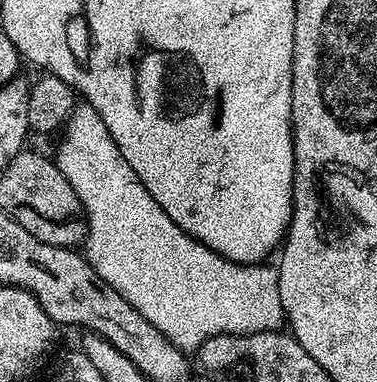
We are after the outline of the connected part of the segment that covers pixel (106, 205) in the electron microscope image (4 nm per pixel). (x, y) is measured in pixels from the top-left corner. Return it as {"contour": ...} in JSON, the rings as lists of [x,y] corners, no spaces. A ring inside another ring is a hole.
{"contour":[[[77,105],[64,123],[60,136],[60,147],[54,153],[54,161],[62,176],[70,180],[70,188],[74,188],[88,223],[88,235],[82,243],[88,263],[102,280],[106,280],[106,284],[110,284],[110,288],[114,288],[114,292],[118,292],[118,296],[126,299],[158,332],[162,332],[162,336],[169,338],[182,351],[196,352],[204,341],[219,334],[248,335],[281,329],[285,316],[280,299],[279,269],[275,265],[226,260],[178,228],[178,224],[162,212],[154,196],[146,192],[142,180],[138,180],[138,172],[126,164],[126,156],[118,152],[110,128],[102,124],[102,116],[93,106]]]}

